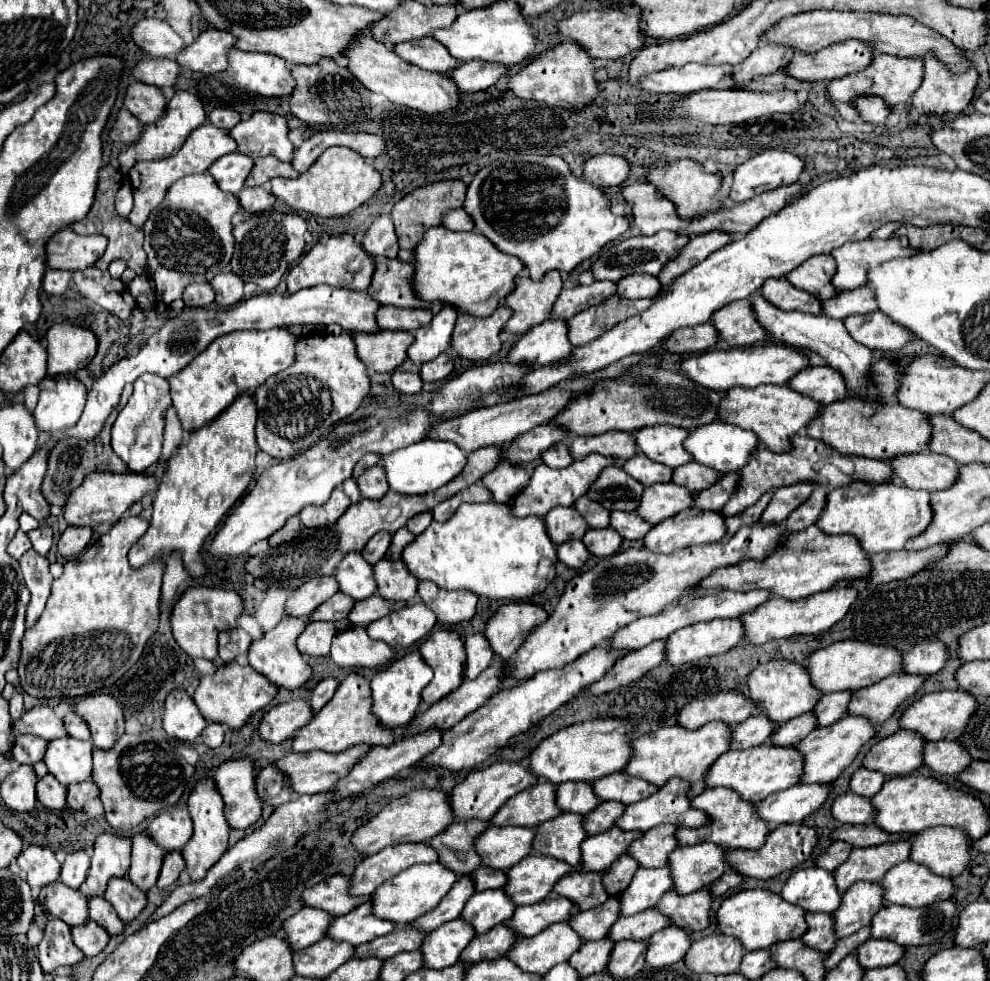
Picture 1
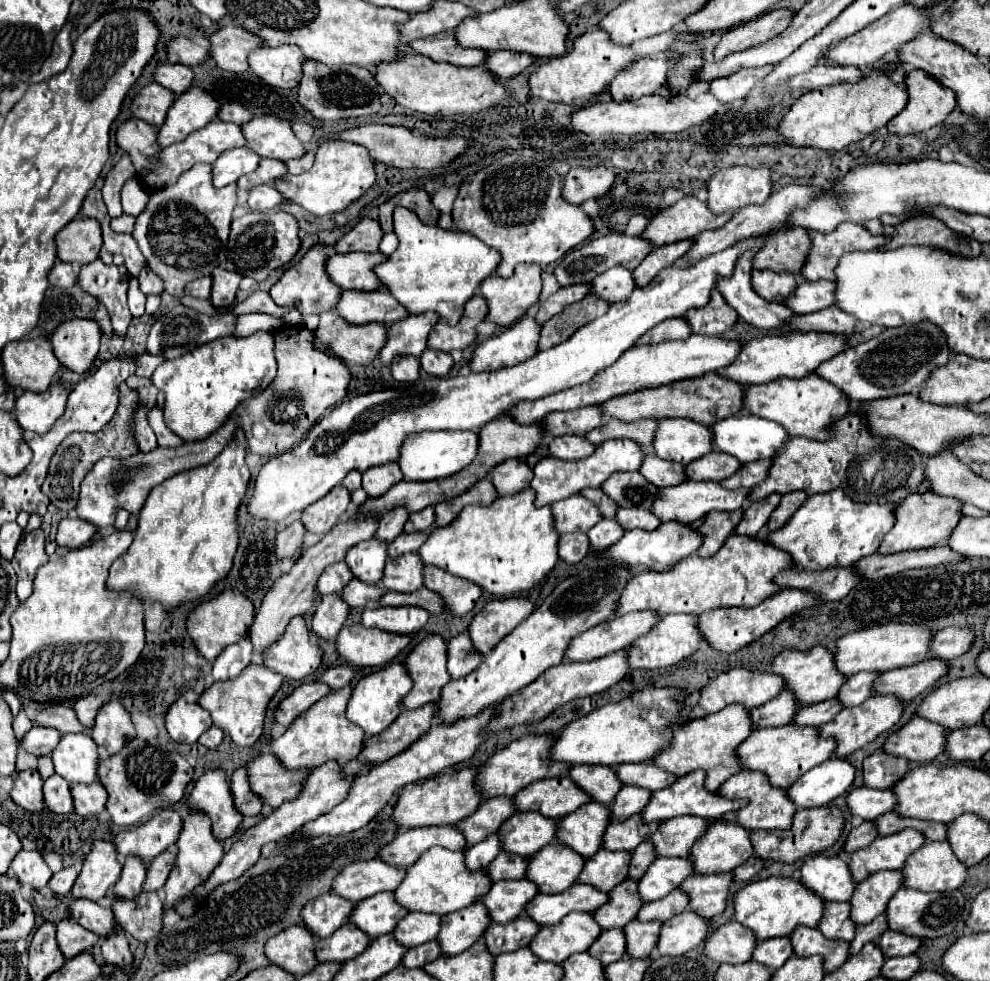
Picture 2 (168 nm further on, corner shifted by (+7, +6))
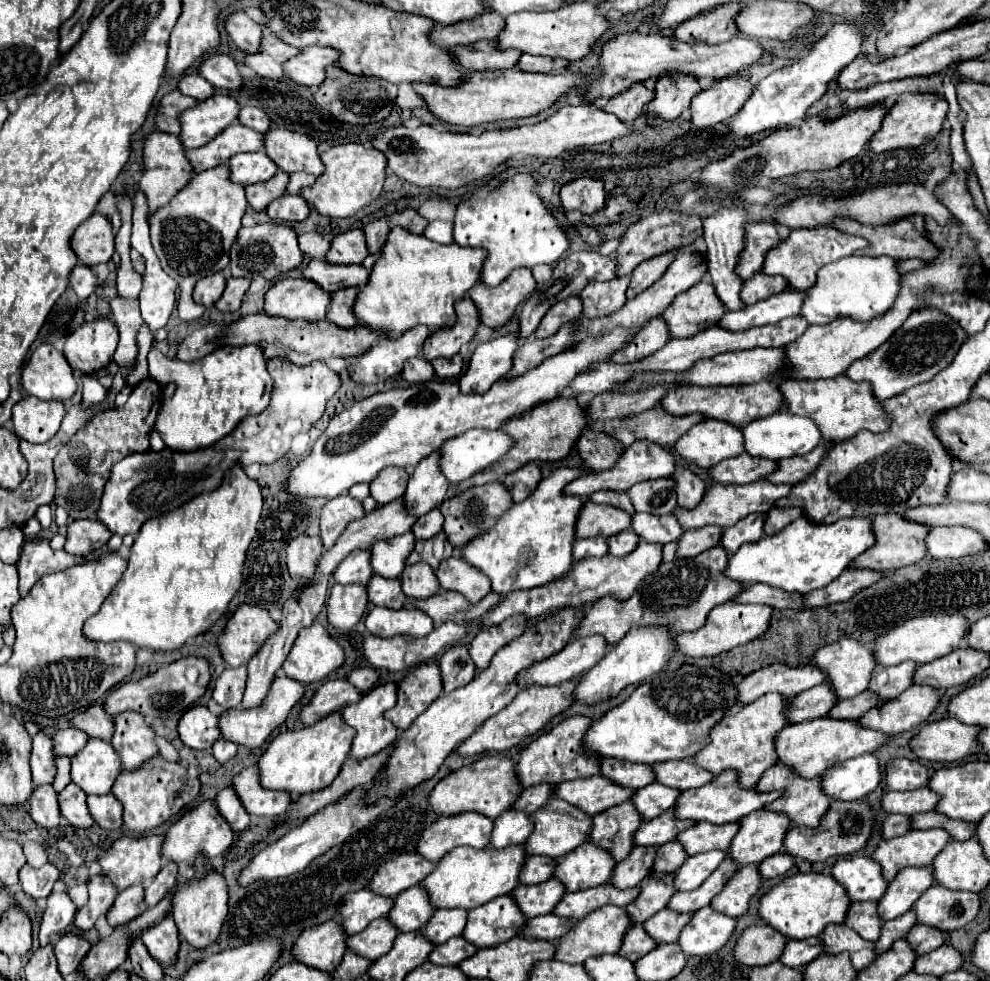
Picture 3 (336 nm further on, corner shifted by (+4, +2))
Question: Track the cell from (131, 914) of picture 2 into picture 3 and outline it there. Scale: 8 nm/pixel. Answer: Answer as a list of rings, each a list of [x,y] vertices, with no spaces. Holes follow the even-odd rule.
[[[171,914],[167,918],[163,918],[163,922],[157,922],[155,926],[143,930],[143,934],[139,938],[143,940],[143,944],[147,946],[149,954],[155,960],[159,960],[163,964],[175,962],[177,948],[179,948],[179,932],[177,932],[177,926],[175,926]]]

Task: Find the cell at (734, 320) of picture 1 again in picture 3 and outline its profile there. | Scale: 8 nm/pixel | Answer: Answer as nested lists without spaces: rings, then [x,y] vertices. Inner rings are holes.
[[[699,282],[687,292],[681,292],[663,312],[671,338],[691,338],[701,330],[719,324],[725,306],[719,302],[709,282]]]

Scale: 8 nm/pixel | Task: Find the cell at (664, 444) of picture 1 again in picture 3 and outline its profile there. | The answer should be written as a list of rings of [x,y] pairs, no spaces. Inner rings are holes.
[[[703,420],[693,426],[673,446],[685,462],[711,468],[725,458],[733,458],[743,452],[741,430],[719,420]]]

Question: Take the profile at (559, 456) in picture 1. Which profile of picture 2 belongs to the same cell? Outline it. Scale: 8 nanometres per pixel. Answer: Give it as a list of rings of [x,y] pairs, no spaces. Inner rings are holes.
[[[558,436],[548,448],[550,454],[560,460],[582,460],[596,450],[596,446],[584,436]]]

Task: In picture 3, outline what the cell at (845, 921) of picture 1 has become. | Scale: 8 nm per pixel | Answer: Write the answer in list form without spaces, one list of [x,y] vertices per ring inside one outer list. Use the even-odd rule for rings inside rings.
[[[931,866],[921,868],[903,868],[893,882],[887,886],[887,894],[877,900],[877,914],[879,918],[893,920],[907,910],[911,910],[913,902],[927,890],[927,886],[933,884]]]

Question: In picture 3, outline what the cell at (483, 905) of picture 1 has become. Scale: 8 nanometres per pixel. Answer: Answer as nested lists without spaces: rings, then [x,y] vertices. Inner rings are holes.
[[[551,878],[547,882],[541,882],[539,886],[519,884],[509,896],[515,900],[515,904],[519,904],[519,910],[529,920],[541,914],[549,914],[563,894],[565,894],[565,886],[559,880]]]

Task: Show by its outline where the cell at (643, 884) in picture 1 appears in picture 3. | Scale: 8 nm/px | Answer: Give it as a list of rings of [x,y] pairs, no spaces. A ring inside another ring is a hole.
[[[721,850],[689,856],[687,862],[683,862],[683,866],[679,866],[679,870],[673,872],[675,892],[695,890],[697,886],[701,886],[709,878],[709,874],[723,862],[723,856],[725,854]]]

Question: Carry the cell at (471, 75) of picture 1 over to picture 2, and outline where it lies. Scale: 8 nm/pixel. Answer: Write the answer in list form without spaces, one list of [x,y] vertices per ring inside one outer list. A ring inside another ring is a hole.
[[[498,50],[498,52],[490,52],[486,68],[490,68],[492,74],[496,74],[496,78],[512,78],[512,76],[520,74],[524,68],[532,66],[534,62],[536,62],[536,56],[532,56],[532,54]]]

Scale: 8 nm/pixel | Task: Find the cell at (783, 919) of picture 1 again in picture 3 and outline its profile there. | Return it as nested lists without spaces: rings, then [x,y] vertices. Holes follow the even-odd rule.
[[[791,874],[781,884],[773,886],[759,900],[759,916],[765,924],[779,930],[787,938],[803,940],[819,936],[827,924],[843,924],[851,900],[845,888],[829,874]]]

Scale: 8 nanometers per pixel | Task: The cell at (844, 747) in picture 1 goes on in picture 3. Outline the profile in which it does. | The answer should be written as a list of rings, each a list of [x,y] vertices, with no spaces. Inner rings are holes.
[[[911,686],[903,694],[899,694],[899,698],[887,700],[871,708],[857,722],[859,726],[867,726],[887,736],[895,736],[925,722],[939,704],[939,698],[941,692],[935,688]]]

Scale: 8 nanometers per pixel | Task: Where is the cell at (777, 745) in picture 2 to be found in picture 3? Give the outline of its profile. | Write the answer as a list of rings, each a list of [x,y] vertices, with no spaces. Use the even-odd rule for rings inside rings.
[[[817,718],[801,724],[789,724],[775,736],[775,748],[779,762],[795,770],[801,778],[817,778],[821,776],[829,766],[861,756],[865,752],[877,750],[881,744],[885,744],[889,736],[861,728],[857,722],[849,720],[831,720],[831,718]]]

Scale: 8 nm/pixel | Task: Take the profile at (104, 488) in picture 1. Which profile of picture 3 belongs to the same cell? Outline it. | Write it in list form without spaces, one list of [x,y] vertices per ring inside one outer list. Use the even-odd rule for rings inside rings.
[[[271,358],[267,368],[275,380],[275,386],[271,404],[259,416],[247,416],[227,438],[221,438],[215,446],[205,450],[177,452],[165,448],[161,452],[131,454],[123,458],[111,468],[111,478],[103,488],[97,520],[103,522],[111,534],[137,536],[145,520],[167,514],[201,492],[215,490],[221,484],[223,472],[229,470],[235,460],[249,466],[253,462],[271,464],[285,456],[291,448],[293,436],[299,432],[309,432],[309,428],[321,420],[327,402],[341,388],[341,378],[323,360],[307,366],[295,366],[287,358]],[[289,418],[297,422],[297,430],[289,430]]]

